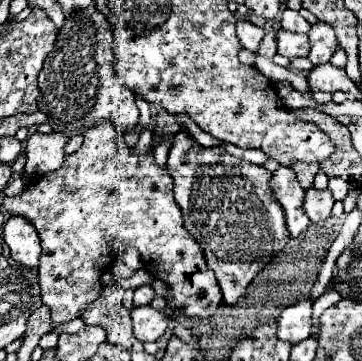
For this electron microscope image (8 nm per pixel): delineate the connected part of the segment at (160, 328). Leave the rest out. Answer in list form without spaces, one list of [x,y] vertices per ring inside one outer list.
[[[151,305],[135,307],[131,311],[133,319],[133,331],[139,341],[157,341],[169,327],[169,321],[165,321],[165,315],[161,311],[155,311]]]

